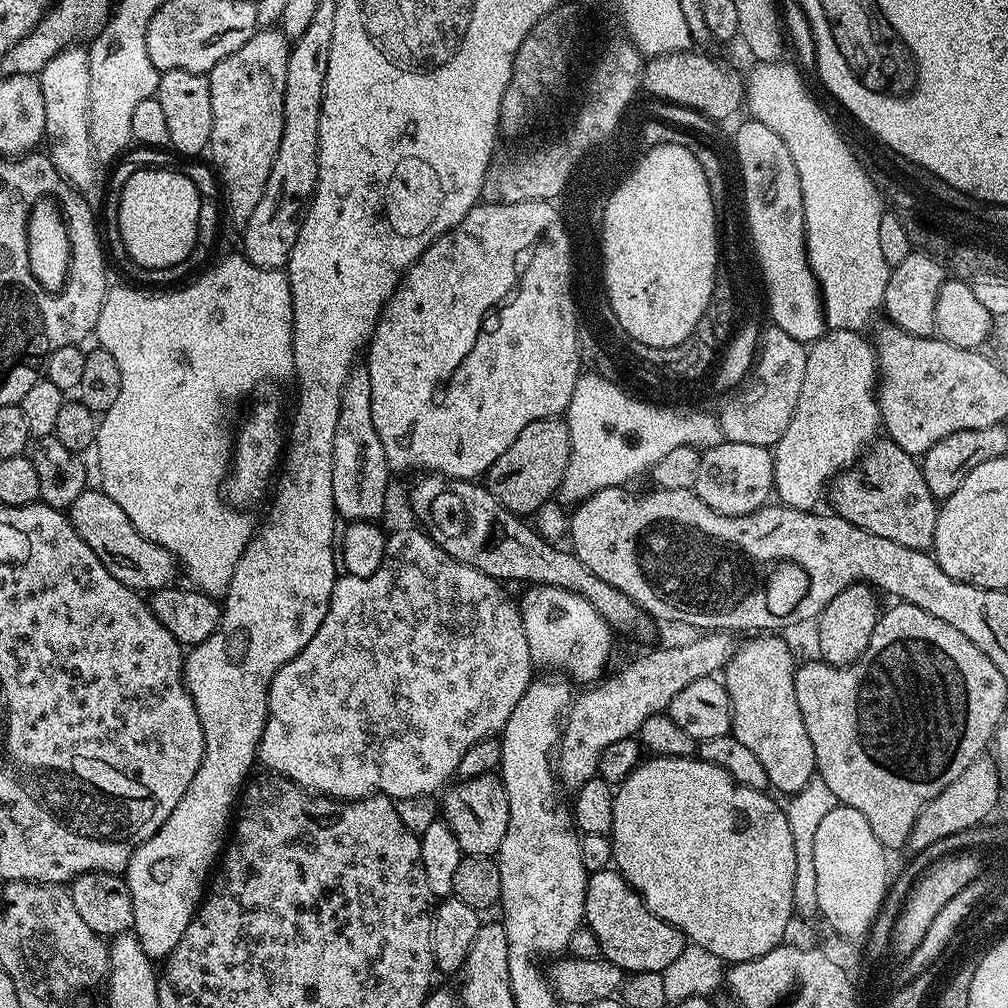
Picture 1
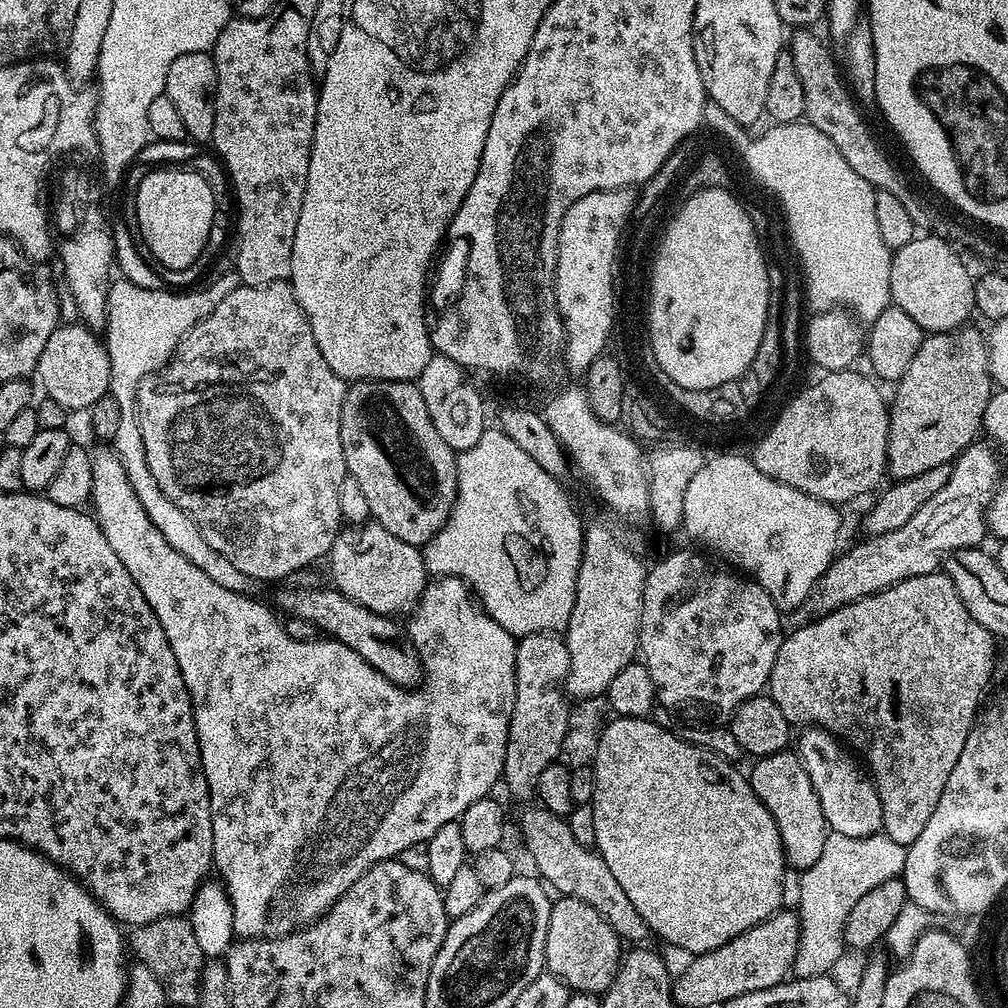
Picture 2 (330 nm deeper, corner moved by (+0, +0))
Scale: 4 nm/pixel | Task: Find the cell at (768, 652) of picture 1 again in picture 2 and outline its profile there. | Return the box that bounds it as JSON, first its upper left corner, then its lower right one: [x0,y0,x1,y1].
[750,750,830,870]

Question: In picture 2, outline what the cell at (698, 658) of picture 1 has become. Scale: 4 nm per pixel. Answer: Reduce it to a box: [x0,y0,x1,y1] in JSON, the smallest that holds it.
[810,443,1002,613]

